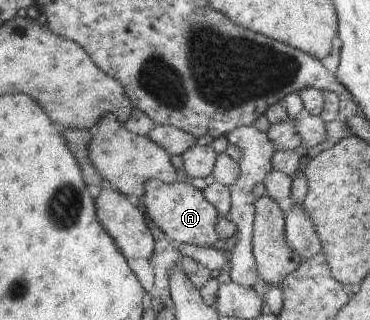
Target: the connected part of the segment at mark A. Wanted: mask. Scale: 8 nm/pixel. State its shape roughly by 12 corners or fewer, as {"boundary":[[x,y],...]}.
{"boundary":[[147,182],[146,214],[177,244],[233,238],[191,183]]}

